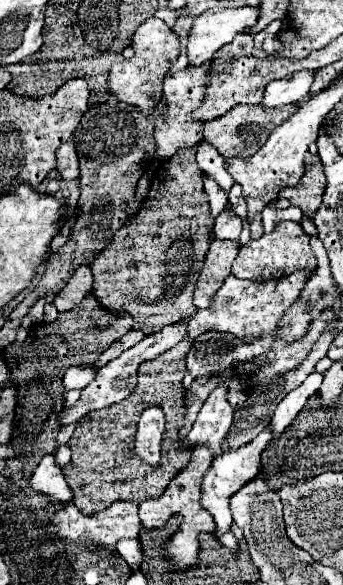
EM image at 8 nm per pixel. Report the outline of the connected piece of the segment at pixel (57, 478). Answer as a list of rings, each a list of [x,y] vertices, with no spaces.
[[[45,455],[45,459],[37,465],[35,475],[31,477],[31,487],[39,493],[45,493],[53,499],[59,499],[63,503],[73,499],[73,491],[69,489],[61,469],[55,467],[55,457]]]

